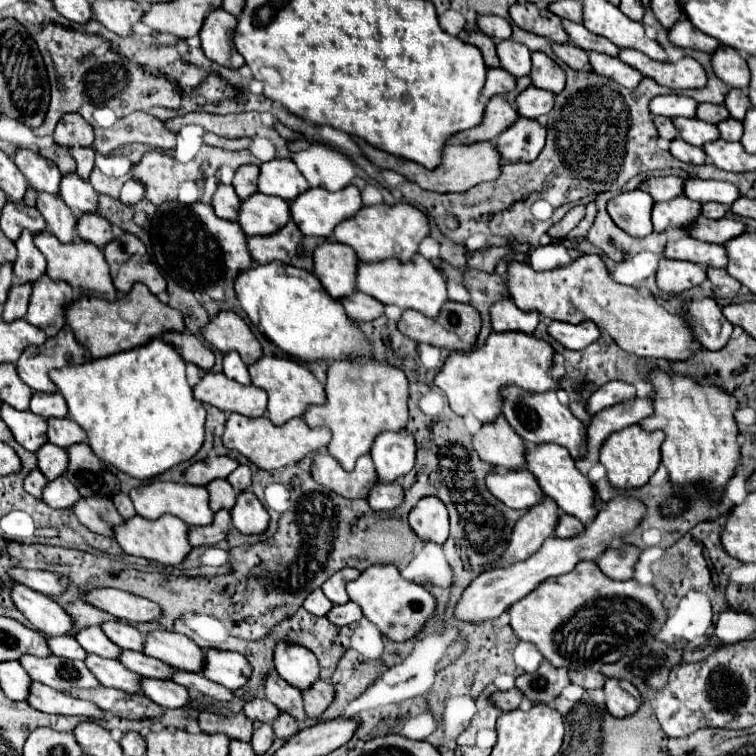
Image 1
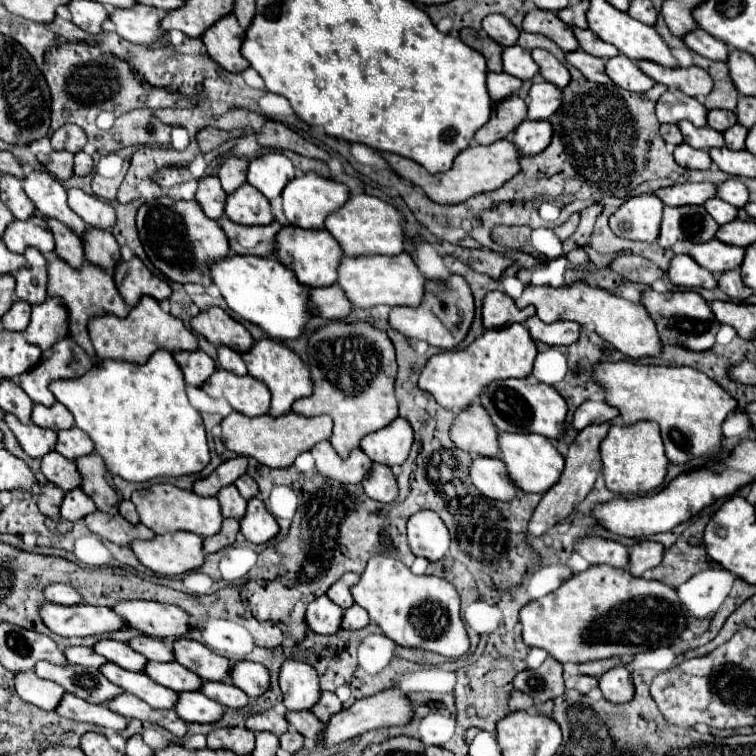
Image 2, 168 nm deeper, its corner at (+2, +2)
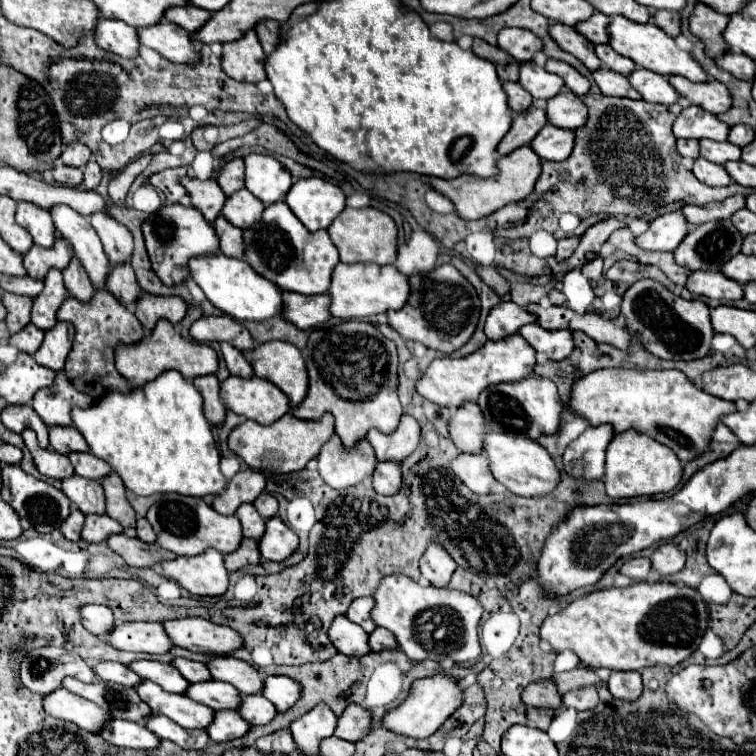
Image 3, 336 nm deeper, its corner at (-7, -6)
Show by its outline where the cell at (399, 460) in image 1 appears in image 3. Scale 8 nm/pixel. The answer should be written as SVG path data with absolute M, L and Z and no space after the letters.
M402 415L400 425L394 433L384 435L376 429L370 429L366 435L368 443L374 447L378 461L392 461L402 463L408 455L414 453L420 441L420 425L414 417Z

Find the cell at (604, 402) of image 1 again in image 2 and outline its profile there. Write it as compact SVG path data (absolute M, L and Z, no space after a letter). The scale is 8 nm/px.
M585 401L583 405L577 407L571 425L577 431L583 431L589 425L599 425L599 423L609 423L615 417L619 417L619 411L615 407L609 407L605 401Z

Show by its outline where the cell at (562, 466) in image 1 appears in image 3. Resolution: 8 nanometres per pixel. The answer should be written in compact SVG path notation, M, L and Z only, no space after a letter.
M486 433L484 451L496 481L520 497L546 497L560 483L560 469L552 459L552 455L540 443L528 437L516 437L506 433Z

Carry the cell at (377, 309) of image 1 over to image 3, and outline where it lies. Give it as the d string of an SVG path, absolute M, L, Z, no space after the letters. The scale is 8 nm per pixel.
M284 293L288 303L288 321L298 329L314 329L332 319L330 313L330 295L302 295L302 293Z

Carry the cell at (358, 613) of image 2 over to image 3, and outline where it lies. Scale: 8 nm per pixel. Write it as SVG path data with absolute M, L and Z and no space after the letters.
M376 627L376 629L368 635L368 645L370 645L372 651L392 649L392 647L396 647L396 639L394 639L392 633L388 633L384 627Z

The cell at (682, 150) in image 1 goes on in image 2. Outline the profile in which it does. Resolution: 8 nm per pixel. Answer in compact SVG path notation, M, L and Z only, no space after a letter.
M681 143L675 147L675 161L685 167L685 169L699 169L699 171L705 171L705 169L711 169L713 161L709 157L707 151L699 151L699 149L693 149L691 145L687 143Z

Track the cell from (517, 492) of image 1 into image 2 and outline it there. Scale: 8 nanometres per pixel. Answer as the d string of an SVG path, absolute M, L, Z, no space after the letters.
M473 455L469 465L469 475L471 475L471 483L489 499L509 501L517 493L513 481L507 477L503 461L499 459Z

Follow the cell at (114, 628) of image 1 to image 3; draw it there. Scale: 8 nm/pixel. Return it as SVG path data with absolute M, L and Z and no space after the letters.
M174 657L172 667L176 667L180 671L180 675L184 679L188 679L190 683L210 681L210 673L208 673L204 663L196 663L196 661L190 661L190 659L184 659L184 657Z

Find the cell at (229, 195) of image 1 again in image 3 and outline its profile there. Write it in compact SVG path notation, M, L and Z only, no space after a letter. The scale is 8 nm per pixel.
M182 179L182 185L188 189L188 195L192 199L192 205L202 211L204 219L208 223L214 223L216 217L222 213L222 207L226 203L226 195L220 189L220 185L214 179L198 181L198 179Z

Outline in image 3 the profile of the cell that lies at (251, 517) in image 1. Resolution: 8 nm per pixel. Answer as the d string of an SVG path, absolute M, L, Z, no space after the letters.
M278 515L266 519L266 531L258 541L260 555L270 561L284 561L298 549L298 537L292 533Z

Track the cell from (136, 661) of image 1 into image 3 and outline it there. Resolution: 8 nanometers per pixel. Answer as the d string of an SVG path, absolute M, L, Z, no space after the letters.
M202 681L202 683L190 683L186 693L192 701L198 701L214 711L218 709L236 709L240 703L240 693L224 683L224 681Z

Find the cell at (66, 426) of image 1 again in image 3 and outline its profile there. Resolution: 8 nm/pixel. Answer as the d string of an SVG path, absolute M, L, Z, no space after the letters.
M90 451L70 453L68 457L70 457L72 465L74 465L74 473L80 475L80 477L86 477L86 479L102 479L112 471L104 459L94 457Z

